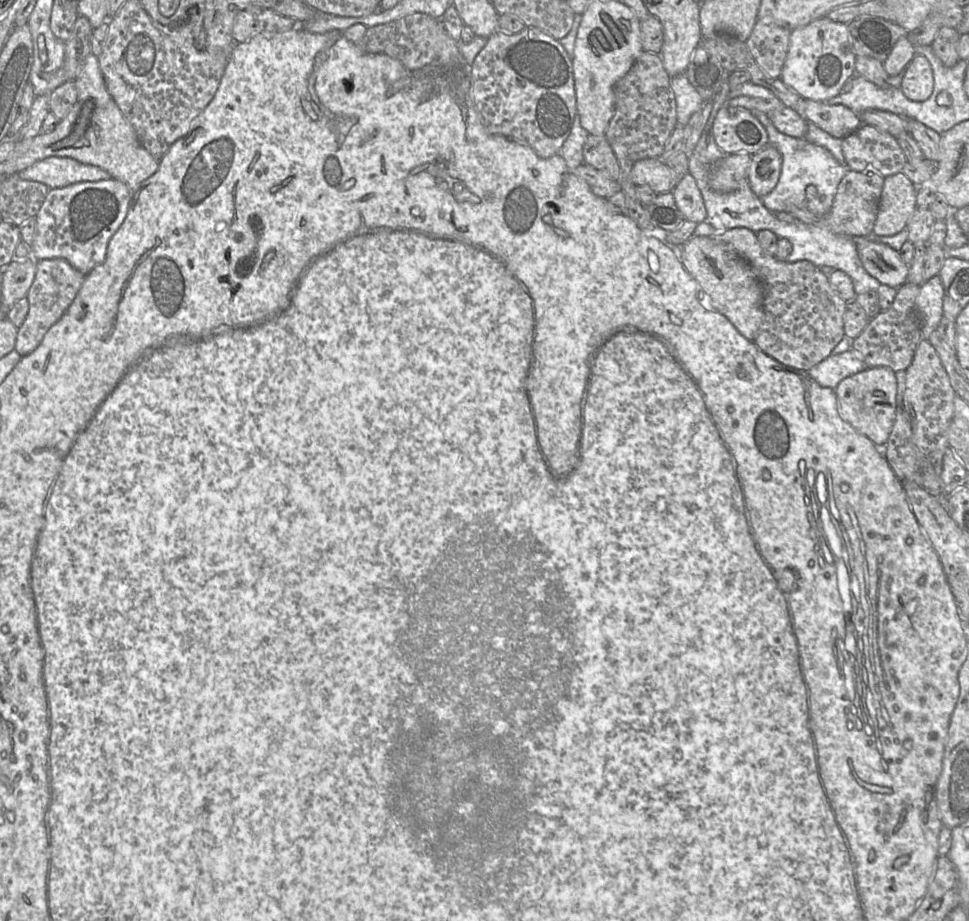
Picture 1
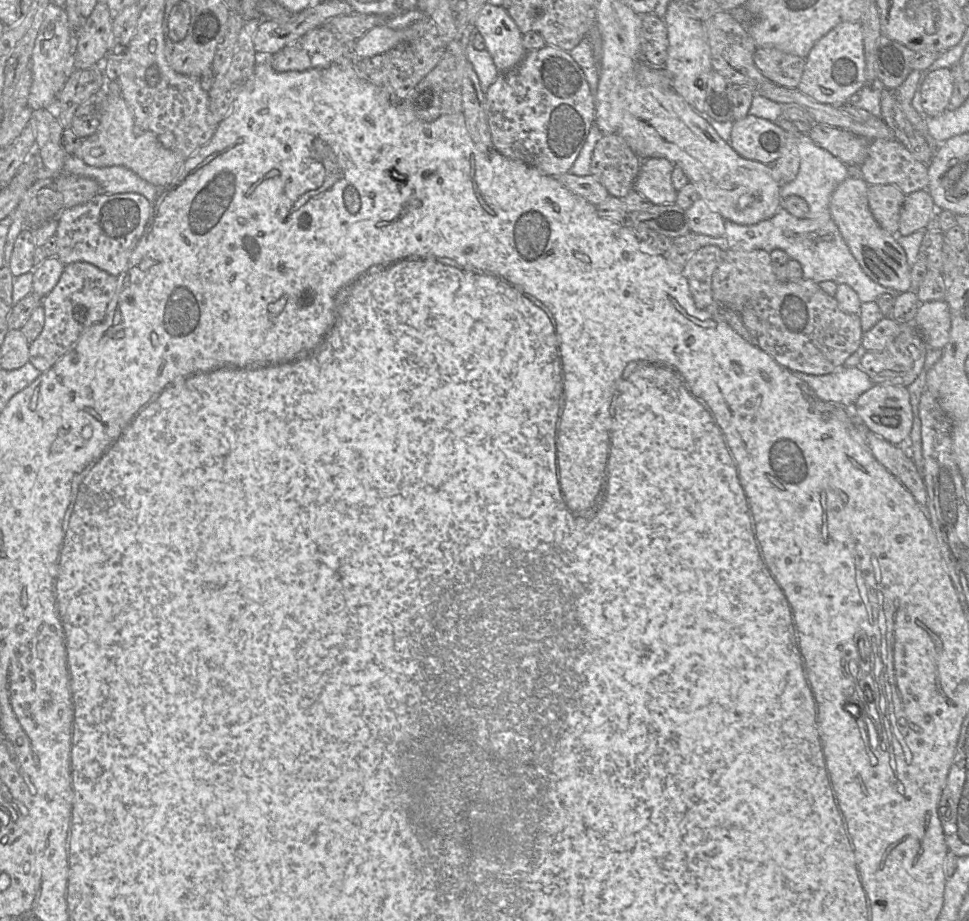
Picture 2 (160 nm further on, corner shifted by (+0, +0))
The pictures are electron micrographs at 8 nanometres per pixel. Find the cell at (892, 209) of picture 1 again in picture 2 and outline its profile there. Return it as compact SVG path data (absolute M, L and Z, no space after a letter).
M927 190L906 195L900 212L898 233L908 236L915 231L926 229L937 209L939 208Z

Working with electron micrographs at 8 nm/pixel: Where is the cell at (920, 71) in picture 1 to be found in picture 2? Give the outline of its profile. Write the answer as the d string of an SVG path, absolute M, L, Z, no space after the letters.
M942 68L929 72L923 79L920 93L924 112L931 117L947 110L953 92L950 69Z

